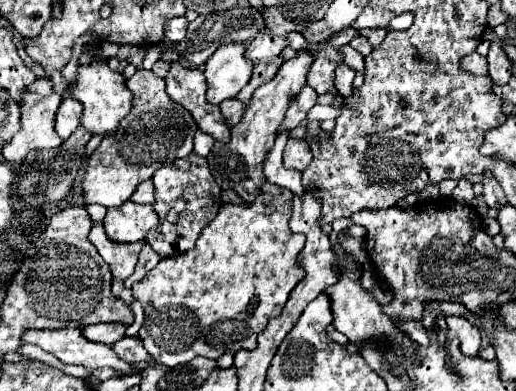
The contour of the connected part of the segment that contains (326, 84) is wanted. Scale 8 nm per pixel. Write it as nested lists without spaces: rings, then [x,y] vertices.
[[[347,27],[340,32],[333,34],[329,40],[325,40],[319,48],[311,50],[313,54],[313,64],[307,72],[307,84],[317,92],[317,94],[333,94],[335,102],[333,106],[339,108],[341,96],[333,86],[333,72],[335,68],[343,62],[341,48],[349,44],[355,36],[359,36],[359,30]]]

